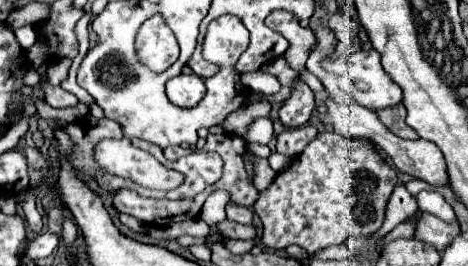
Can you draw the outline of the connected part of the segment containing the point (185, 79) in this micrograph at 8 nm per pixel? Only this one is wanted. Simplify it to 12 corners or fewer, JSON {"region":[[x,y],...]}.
{"region":[[178,75],[166,95],[178,107],[196,107],[204,93],[198,75]]}

